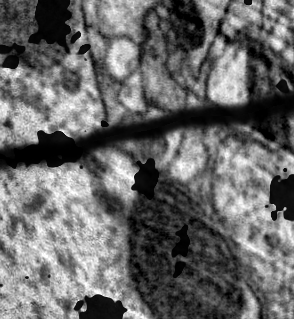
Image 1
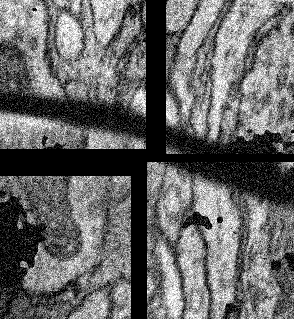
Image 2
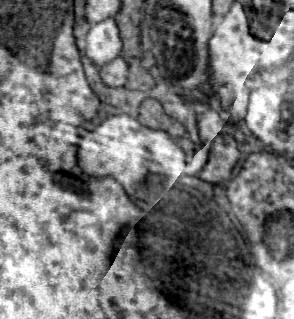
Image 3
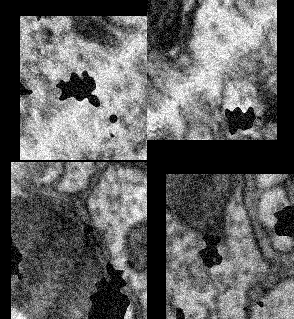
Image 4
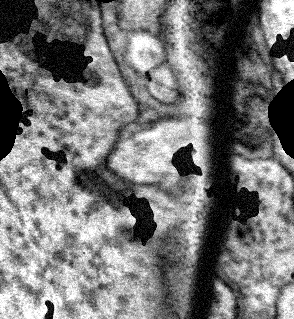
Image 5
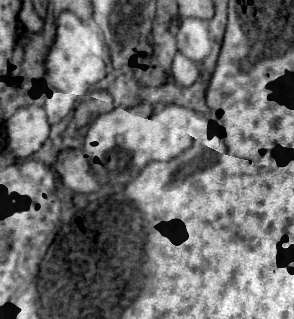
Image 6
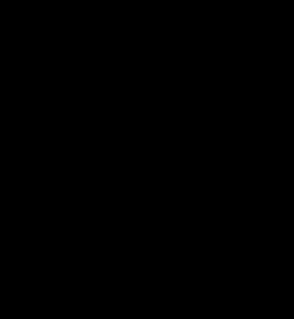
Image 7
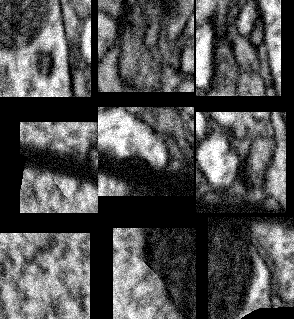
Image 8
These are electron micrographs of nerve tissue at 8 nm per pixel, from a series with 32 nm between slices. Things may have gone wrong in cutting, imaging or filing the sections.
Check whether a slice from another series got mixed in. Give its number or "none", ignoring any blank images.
2

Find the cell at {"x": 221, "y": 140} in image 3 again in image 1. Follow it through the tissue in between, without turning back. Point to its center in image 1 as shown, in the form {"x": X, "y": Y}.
{"x": 193, "y": 158}

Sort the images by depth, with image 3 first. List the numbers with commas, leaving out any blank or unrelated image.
3, 4, 6, 5, 1, 8

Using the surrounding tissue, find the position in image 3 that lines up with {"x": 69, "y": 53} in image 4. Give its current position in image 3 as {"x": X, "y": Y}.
{"x": 44, "y": 206}

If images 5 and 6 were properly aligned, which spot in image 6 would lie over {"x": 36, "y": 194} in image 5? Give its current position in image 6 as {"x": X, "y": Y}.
{"x": 258, "y": 174}

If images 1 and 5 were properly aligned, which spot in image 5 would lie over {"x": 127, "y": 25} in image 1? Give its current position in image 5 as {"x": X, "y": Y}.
{"x": 147, "y": 22}

